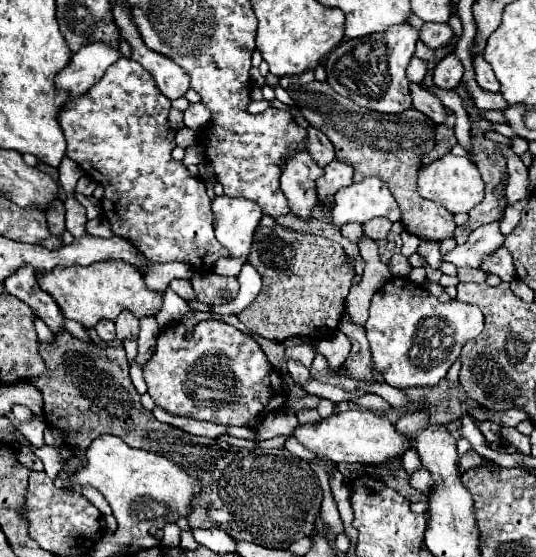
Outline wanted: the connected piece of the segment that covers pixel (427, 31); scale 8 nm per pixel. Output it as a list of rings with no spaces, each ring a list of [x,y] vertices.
[[[425,22],[421,32],[419,32],[419,40],[425,42],[425,46],[431,48],[431,50],[447,44],[451,38],[453,38],[453,30],[449,28],[449,24],[429,24],[429,22]]]

